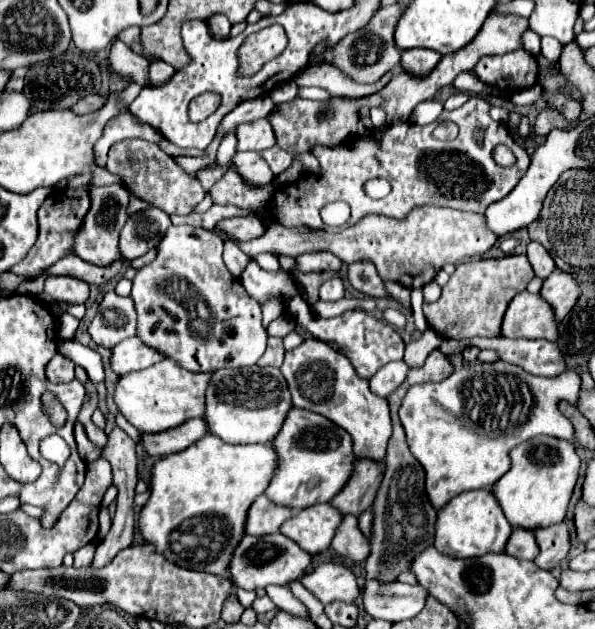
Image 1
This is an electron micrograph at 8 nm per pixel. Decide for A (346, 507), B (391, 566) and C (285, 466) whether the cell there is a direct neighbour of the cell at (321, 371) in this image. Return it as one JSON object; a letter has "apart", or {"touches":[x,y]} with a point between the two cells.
{"A":{"touches":[371,459]},"B":{"touches":[391,428]},"C":{"touches":[333,423]}}

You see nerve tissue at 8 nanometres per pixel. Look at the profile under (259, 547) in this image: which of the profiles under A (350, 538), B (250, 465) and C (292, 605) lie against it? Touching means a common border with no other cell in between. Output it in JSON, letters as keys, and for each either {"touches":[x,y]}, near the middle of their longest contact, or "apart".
{"A":"apart","B":{"touches":[232,557]},"C":{"touches":[277,585]}}

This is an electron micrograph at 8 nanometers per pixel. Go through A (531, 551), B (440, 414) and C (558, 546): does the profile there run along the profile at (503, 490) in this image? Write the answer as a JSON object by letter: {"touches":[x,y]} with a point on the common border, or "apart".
{"A":{"touches":[524,528]},"B":{"touches":[525,442]},"C":{"touches":[548,525]}}

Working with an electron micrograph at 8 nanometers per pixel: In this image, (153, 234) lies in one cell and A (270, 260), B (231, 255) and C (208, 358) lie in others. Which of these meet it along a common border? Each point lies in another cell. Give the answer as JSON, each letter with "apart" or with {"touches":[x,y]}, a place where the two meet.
{"A":"apart","B":"apart","C":{"touches":[163,236]}}

